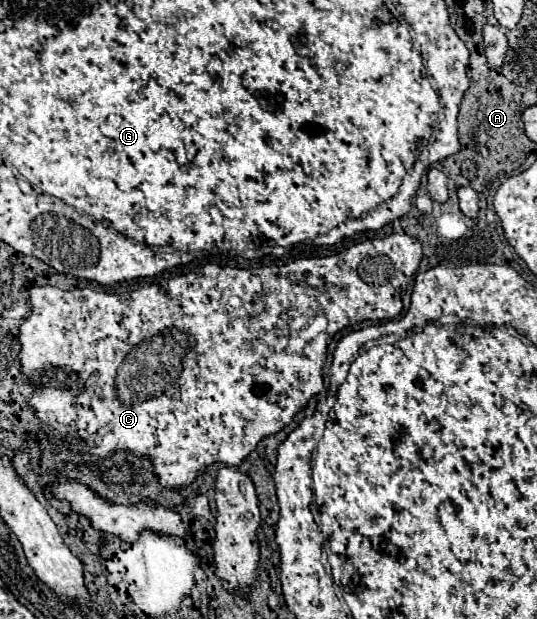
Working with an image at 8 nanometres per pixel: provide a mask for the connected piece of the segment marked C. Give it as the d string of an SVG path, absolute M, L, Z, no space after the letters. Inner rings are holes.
M395 233L385 239L375 239L375 241L363 241L339 255L331 257L309 257L309 259L299 259L283 267L257 267L257 269L237 269L237 267L219 267L215 263L207 263L195 273L181 275L181 277L171 277L159 285L149 285L135 291L126 293L110 293L103 291L93 291L93 289L73 289L73 291L63 291L55 287L33 287L29 291L31 297L31 315L23 321L21 325L21 369L23 373L31 379L37 381L39 373L47 367L57 367L57 369L67 369L75 371L79 377L73 379L73 383L65 383L59 389L41 389L37 391L29 403L35 407L35 415L43 425L49 425L55 435L65 437L65 445L75 451L99 455L99 457L109 457L115 449L129 449L135 455L147 455L153 461L153 469L159 475L159 483L165 487L185 487L193 483L193 479L205 471L207 465L211 463L225 463L225 465L239 465L255 447L257 443L283 429L297 411L301 411L307 401L313 397L326 392L323 381L323 368L327 357L327 343L329 337L333 337L339 329L345 329L349 325L361 323L361 321L383 321L383 319L393 319L399 315L403 303L401 303L401 291L405 283L413 283L413 275L421 263L421 243L415 237L409 237L407 233ZM239 297L241 305L235 307L231 305L231 299ZM301 315L317 317L323 315L327 319L327 329L325 333L319 333L306 347L299 353L287 353L285 347L289 343L289 337L297 335L303 327L307 327L307 319Z

